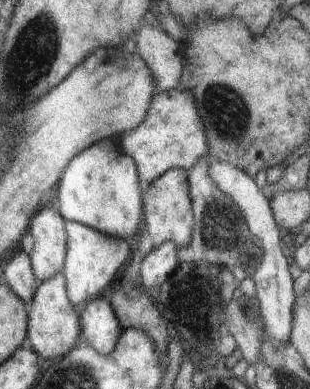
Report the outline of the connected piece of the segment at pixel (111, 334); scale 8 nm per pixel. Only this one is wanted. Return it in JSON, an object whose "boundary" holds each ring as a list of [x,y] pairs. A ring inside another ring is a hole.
{"boundary":[[[92,299],[82,309],[83,342],[101,355],[113,354],[123,333],[109,299]]]}

